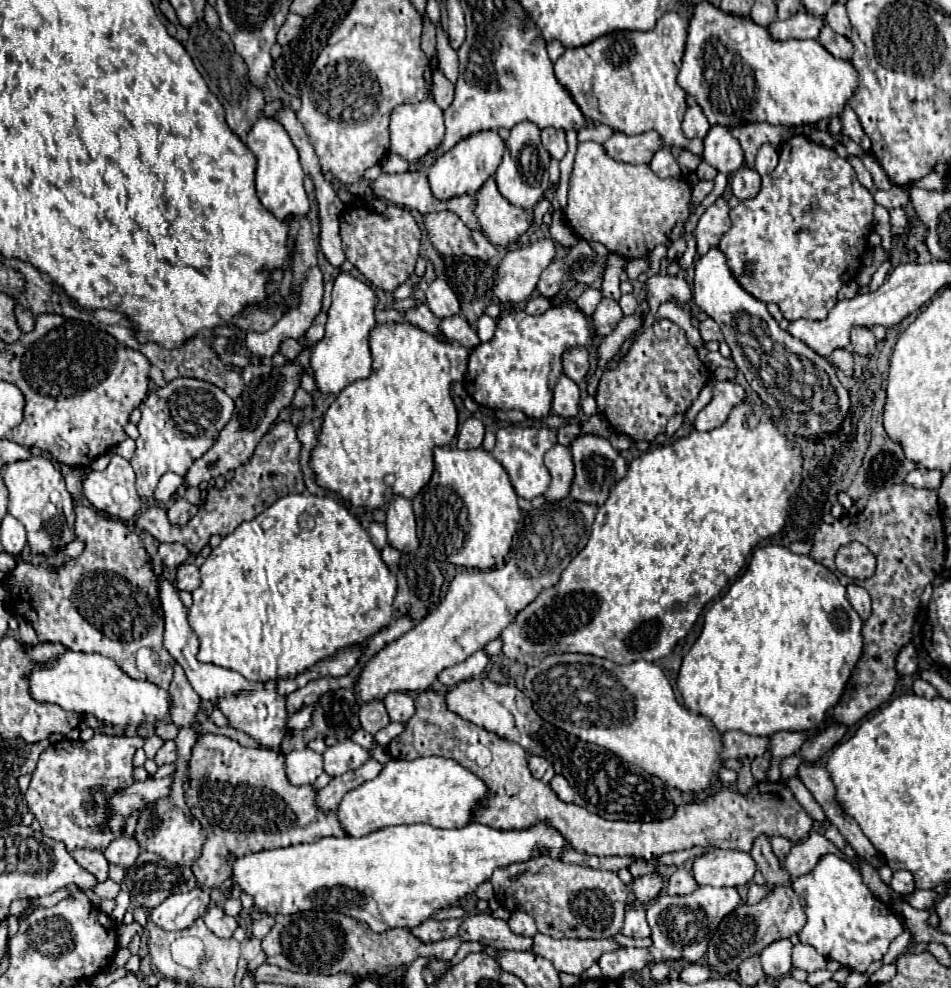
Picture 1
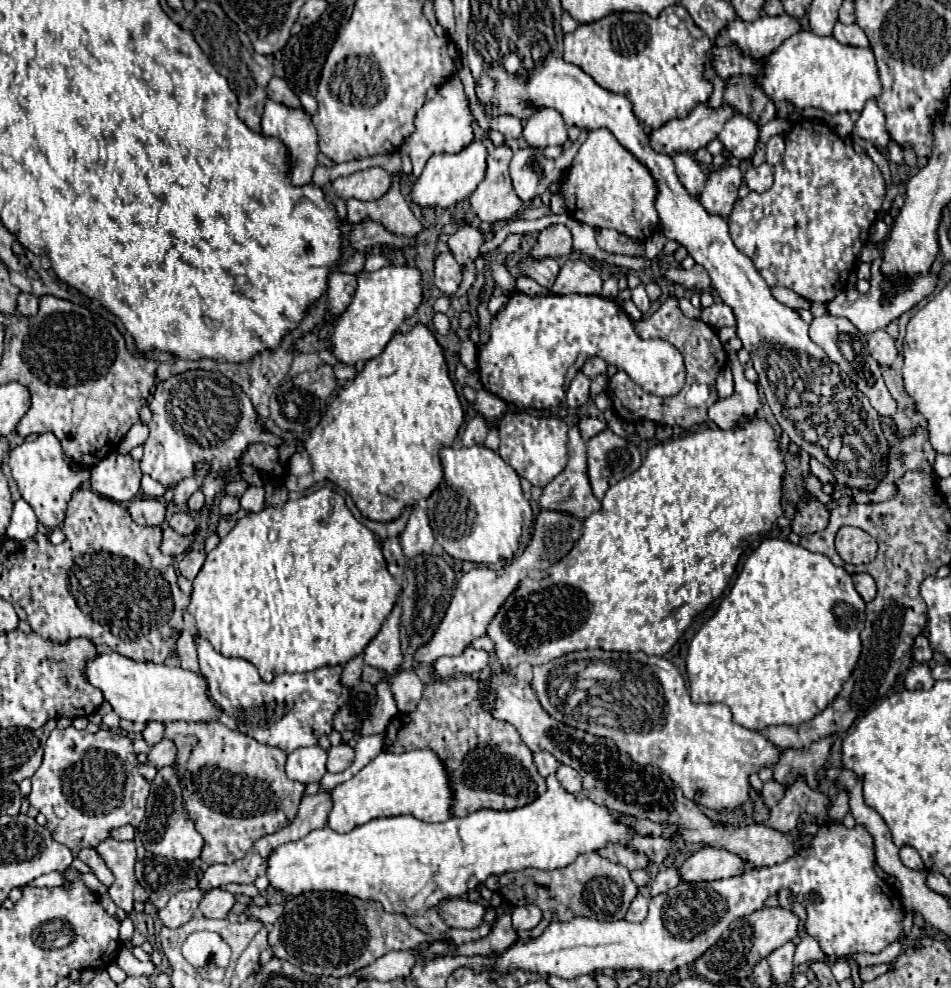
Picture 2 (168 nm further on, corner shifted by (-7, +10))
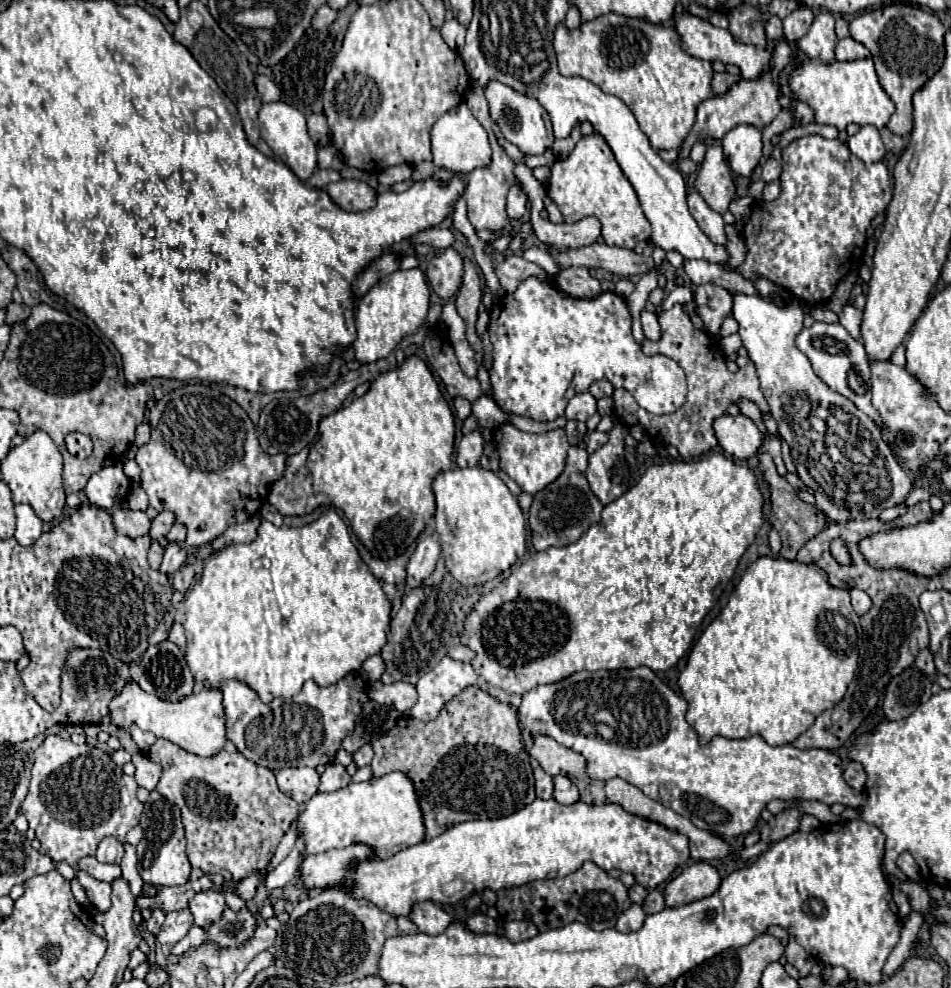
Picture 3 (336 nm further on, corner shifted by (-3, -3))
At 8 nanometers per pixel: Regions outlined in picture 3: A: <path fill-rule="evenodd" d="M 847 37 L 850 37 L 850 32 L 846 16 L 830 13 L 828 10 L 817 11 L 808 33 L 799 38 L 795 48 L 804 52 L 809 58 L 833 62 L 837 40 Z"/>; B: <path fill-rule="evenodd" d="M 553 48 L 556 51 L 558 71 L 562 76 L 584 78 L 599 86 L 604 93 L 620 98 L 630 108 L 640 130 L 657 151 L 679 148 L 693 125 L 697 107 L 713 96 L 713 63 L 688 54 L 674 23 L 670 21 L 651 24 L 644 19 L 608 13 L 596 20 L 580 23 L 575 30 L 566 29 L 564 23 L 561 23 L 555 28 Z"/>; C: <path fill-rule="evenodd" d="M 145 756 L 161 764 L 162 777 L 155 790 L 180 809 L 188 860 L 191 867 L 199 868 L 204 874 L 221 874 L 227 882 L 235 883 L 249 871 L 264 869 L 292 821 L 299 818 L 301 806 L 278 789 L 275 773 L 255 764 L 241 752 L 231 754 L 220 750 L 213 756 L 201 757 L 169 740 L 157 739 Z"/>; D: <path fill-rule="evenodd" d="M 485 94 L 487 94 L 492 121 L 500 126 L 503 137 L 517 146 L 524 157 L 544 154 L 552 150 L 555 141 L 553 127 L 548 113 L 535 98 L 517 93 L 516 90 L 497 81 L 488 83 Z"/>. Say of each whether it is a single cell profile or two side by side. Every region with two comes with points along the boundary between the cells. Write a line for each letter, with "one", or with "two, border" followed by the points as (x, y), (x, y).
A: two, border (833, 13), (834, 32), (839, 38)
B: one
C: one
D: one

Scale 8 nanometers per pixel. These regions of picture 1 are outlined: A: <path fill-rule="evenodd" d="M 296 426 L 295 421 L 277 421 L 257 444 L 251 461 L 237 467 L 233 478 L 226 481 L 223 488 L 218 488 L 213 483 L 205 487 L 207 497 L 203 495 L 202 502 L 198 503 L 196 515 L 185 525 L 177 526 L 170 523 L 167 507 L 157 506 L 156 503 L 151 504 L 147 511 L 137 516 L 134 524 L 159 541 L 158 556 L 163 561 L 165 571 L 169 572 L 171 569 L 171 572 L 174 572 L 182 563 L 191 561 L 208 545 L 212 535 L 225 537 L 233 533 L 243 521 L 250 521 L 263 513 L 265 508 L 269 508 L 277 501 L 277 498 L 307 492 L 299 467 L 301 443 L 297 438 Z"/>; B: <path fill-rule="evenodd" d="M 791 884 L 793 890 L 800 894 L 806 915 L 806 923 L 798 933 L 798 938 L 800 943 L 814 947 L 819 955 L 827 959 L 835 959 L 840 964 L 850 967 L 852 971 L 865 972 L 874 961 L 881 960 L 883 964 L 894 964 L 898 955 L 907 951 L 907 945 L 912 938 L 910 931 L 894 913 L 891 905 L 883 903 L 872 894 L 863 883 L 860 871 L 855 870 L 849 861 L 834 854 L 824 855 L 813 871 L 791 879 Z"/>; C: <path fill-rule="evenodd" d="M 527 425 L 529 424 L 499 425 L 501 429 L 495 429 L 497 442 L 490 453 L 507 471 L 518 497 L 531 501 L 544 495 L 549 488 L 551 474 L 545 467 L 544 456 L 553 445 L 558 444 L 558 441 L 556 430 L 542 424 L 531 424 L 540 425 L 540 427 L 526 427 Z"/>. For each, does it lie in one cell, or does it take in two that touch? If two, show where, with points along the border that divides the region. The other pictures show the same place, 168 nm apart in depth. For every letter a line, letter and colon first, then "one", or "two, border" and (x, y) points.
A: two, border (160, 544), (162, 542), (180, 542), (193, 556)
B: two, border (905, 927), (890, 943), (881, 959)
C: one

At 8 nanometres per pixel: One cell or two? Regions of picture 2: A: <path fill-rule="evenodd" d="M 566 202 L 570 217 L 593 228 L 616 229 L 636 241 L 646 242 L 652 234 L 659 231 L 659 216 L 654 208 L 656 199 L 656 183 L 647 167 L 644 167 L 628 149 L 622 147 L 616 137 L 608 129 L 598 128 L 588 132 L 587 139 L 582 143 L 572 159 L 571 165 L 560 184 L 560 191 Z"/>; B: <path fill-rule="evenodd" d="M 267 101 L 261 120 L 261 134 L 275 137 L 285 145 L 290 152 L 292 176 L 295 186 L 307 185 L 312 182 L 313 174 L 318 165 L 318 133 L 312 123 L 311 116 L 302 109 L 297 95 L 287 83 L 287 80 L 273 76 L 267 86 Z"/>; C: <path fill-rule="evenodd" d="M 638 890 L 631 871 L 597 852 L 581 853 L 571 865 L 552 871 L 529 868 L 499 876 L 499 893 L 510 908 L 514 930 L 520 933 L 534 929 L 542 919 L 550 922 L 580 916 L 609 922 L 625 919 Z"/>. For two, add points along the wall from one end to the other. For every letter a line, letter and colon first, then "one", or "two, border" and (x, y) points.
A: one
B: two, border (267, 98), (269, 97), (292, 107), (301, 108)
C: two, border (510, 909), (518, 905), (534, 904), (540, 910), (543, 918)

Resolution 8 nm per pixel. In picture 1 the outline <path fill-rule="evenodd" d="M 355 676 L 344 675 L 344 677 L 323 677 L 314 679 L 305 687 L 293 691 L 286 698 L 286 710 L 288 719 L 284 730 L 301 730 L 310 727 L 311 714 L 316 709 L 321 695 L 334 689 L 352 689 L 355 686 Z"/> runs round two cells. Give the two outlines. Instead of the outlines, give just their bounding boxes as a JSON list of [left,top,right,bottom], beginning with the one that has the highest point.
[[286,675,355,716],[284,704,317,730]]

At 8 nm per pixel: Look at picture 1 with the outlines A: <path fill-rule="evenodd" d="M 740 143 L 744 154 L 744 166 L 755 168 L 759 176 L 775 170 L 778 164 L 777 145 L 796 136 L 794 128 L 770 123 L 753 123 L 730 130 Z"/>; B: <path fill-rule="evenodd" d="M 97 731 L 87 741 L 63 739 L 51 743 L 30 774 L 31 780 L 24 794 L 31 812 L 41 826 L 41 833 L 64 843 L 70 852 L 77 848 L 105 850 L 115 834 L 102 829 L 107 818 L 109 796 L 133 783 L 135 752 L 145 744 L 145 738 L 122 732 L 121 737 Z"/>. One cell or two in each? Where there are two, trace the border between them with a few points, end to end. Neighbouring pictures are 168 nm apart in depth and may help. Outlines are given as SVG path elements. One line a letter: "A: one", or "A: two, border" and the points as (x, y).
A: two, border (775, 143), (764, 143), (758, 149), (753, 161), (754, 167)
B: one

